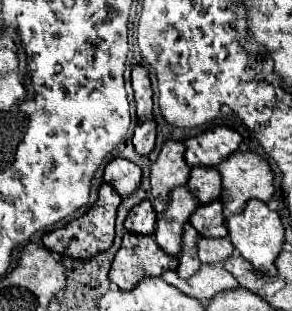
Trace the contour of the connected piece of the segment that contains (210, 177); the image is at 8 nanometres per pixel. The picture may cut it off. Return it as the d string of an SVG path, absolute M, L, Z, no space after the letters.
M192 167L188 189L198 199L198 203L210 203L220 199L222 193L222 181L216 167Z

